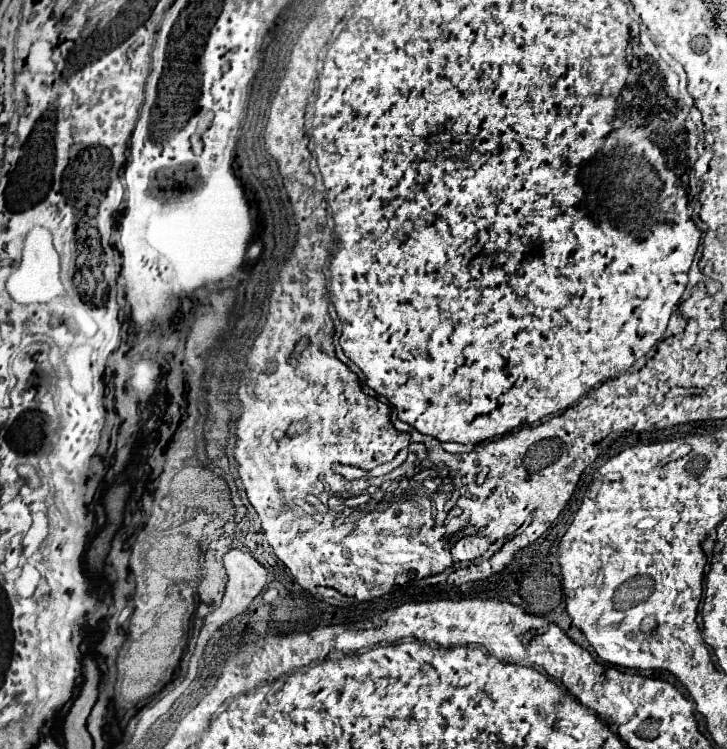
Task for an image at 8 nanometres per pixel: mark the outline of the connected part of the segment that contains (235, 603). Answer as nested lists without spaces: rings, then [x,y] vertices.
[[[232,549],[224,555],[224,567],[226,567],[226,573],[228,573],[228,585],[226,585],[226,593],[224,593],[224,599],[222,599],[222,605],[210,613],[206,619],[204,619],[204,627],[202,627],[202,633],[198,637],[198,647],[196,647],[196,655],[194,655],[194,663],[200,661],[202,657],[202,651],[204,647],[208,645],[208,641],[212,639],[212,635],[226,623],[230,623],[236,615],[244,613],[250,603],[254,601],[254,597],[264,589],[264,585],[268,583],[268,573],[266,569],[250,555],[250,553],[244,553],[244,551],[238,551],[238,549]]]

